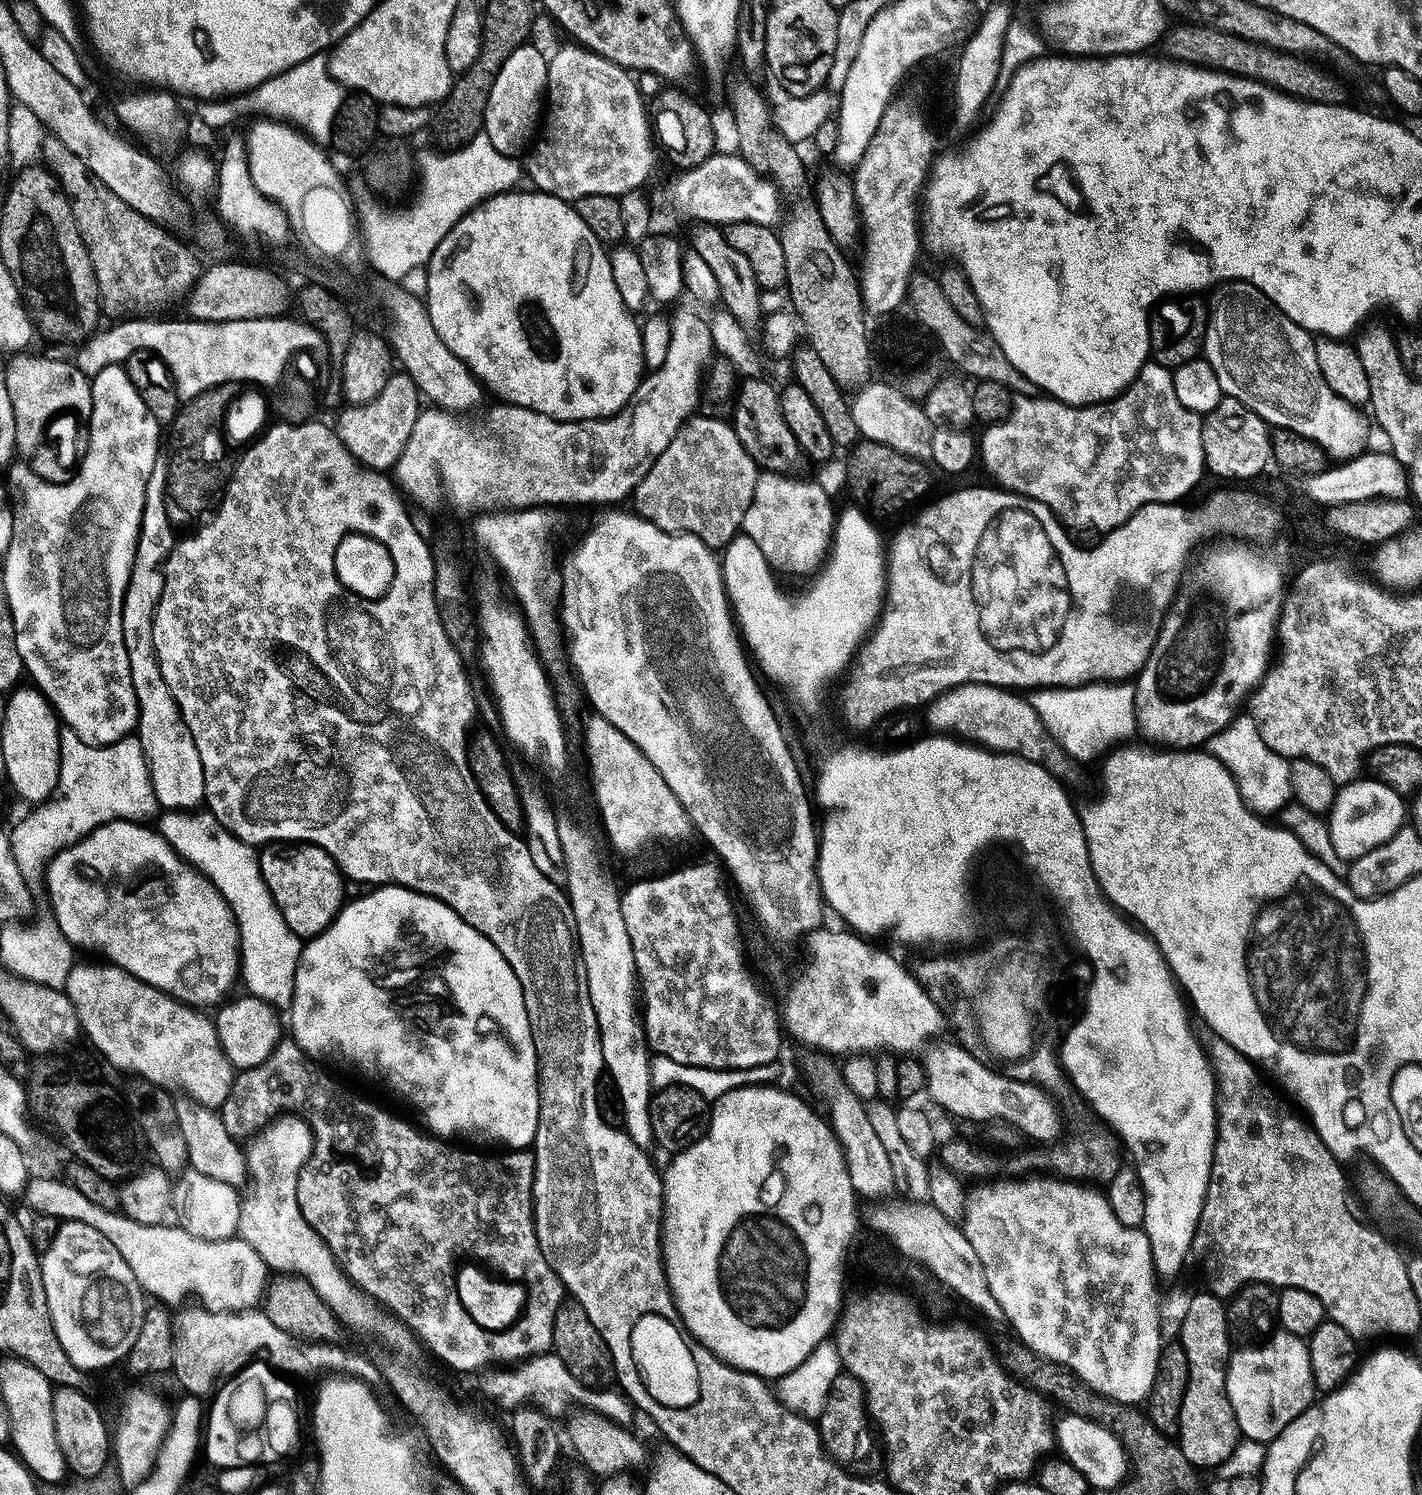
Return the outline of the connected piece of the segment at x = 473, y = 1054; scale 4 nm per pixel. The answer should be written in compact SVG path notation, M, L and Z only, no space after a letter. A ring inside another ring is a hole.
M380 886L361 900L345 903L340 917L321 936L304 944L296 975L294 1002L290 1009L292 1032L296 1045L317 1062L341 1060L352 1068L365 1068L384 1080L400 1087L400 1092L424 1115L423 1127L433 1137L445 1142L473 1140L476 1144L501 1144L504 1150L528 1150L536 1143L540 1121L540 1075L538 1054L530 1030L530 1014L526 1014L526 998L518 974L510 970L510 962L502 958L498 946L490 942L474 926L465 922L457 912L440 900L430 898L409 888Z

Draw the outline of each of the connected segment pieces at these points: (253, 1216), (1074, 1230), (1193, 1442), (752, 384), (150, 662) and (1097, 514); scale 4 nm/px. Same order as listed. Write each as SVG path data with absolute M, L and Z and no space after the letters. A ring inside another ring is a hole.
M296 1114L277 1117L249 1141L246 1163L250 1183L247 1187L248 1194L245 1193L241 1201L239 1237L258 1251L271 1271L300 1276L310 1282L343 1327L350 1326L360 1332L369 1332L394 1350L419 1350L419 1343L412 1332L387 1311L377 1308L371 1299L356 1287L345 1275L323 1238L306 1222L298 1202L298 1178L313 1156L314 1148L312 1128L307 1120Z
M1068 1178L1060 1180L1000 1180L997 1184L984 1184L967 1193L968 1208L964 1211L962 1232L967 1236L970 1246L974 1246L974 1254L978 1254L980 1264L985 1267L989 1286L996 1295L1005 1312L1005 1321L1012 1323L1014 1331L1020 1335L1022 1343L1028 1347L1029 1353L1043 1358L1062 1368L1068 1368L1073 1374L1096 1392L1116 1400L1120 1404L1140 1406L1147 1401L1154 1390L1154 1378L1158 1378L1160 1354L1166 1347L1166 1339L1160 1333L1160 1292L1156 1289L1158 1277L1154 1258L1150 1250L1150 1238L1138 1228L1122 1226L1110 1206L1107 1195L1099 1187L1085 1186Z
M1184 1348L1190 1354L1190 1386L1186 1390L1186 1402L1182 1402L1182 1422L1178 1443L1184 1457L1191 1462L1193 1469L1212 1468L1218 1470L1236 1452L1242 1443L1238 1418L1228 1397L1228 1366L1222 1366L1222 1348Z
M762 378L745 379L739 387L734 405L732 425L746 452L763 471L791 473L804 460L800 443L782 414L779 389Z
M167 459L156 460L154 473L150 474L150 482L146 486L142 534L138 538L134 570L130 574L130 586L126 590L122 610L122 638L126 638L126 654L130 654L130 670L140 707L138 739L146 754L154 794L161 809L169 812L190 812L205 803L206 774L202 770L198 746L194 746L194 738L182 718L174 694L170 694L170 686L166 686L166 678L162 678L162 670L158 666L154 650L154 618L158 602L162 602L162 590L166 586L164 567L178 543L177 529L168 513L168 465Z
M1149 362L1143 368L1135 382L1123 393L1117 396L1115 400L1105 401L1103 404L1088 405L1084 408L1074 407L1070 404L1064 404L1060 400L1054 400L1044 396L1038 398L1018 396L1013 401L1010 418L1000 424L991 425L982 440L980 440L980 460L984 462L987 472L996 480L1003 491L1016 492L1020 496L1029 496L1032 500L1042 502L1059 519L1065 528L1073 533L1079 532L1097 532L1097 537L1103 538L1109 532L1120 528L1138 510L1142 510L1151 504L1179 504L1187 501L1187 496L1195 490L1200 484L1200 478L1206 474L1206 462L1203 436L1203 417L1196 413L1186 410L1182 402L1178 399L1178 392L1174 387L1174 374L1171 369L1161 366L1155 362Z

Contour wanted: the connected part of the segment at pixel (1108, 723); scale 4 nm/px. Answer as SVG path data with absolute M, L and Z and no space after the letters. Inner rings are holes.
M1101 682L1086 684L1083 688L1046 688L1033 696L1036 697L1031 697L1030 703L1049 736L1073 761L1081 762L1080 760L1092 760L1095 756L1103 757L1121 743L1120 703L1133 703L1134 688L1128 682Z

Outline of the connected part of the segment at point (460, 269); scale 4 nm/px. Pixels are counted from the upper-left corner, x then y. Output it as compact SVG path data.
M513 190L505 195L495 196L483 206L473 209L462 217L448 239L438 246L426 267L426 305L429 316L446 346L461 359L481 384L489 389L492 387L504 399L501 401L517 408L529 408L555 420L608 420L635 400L637 390L646 379L641 321L636 321L637 317L627 308L618 292L605 245L600 243L594 230L590 230L590 226L586 226L586 222L578 218L575 207L556 197L537 194L532 190L520 191Z

